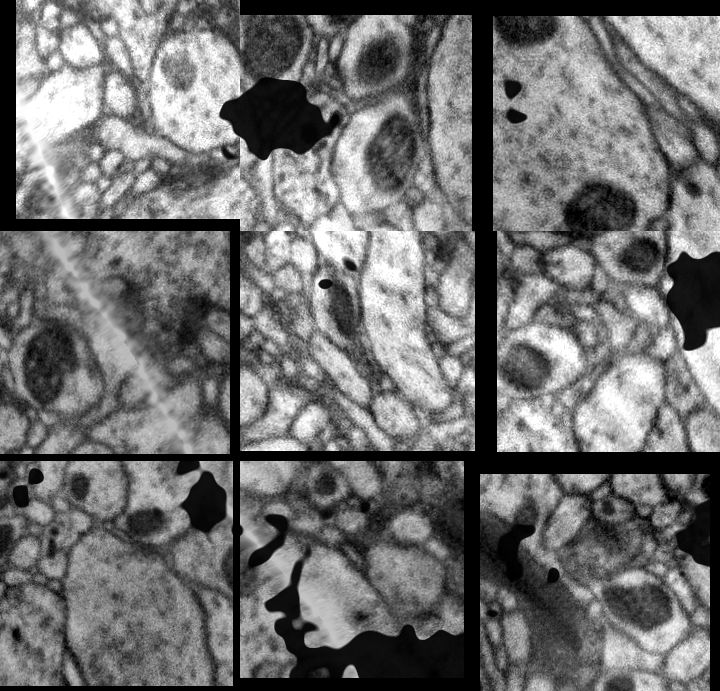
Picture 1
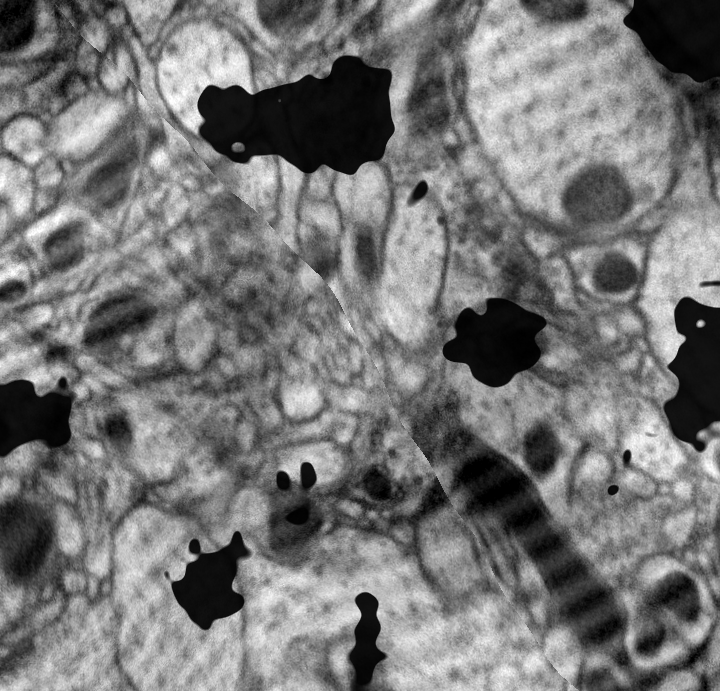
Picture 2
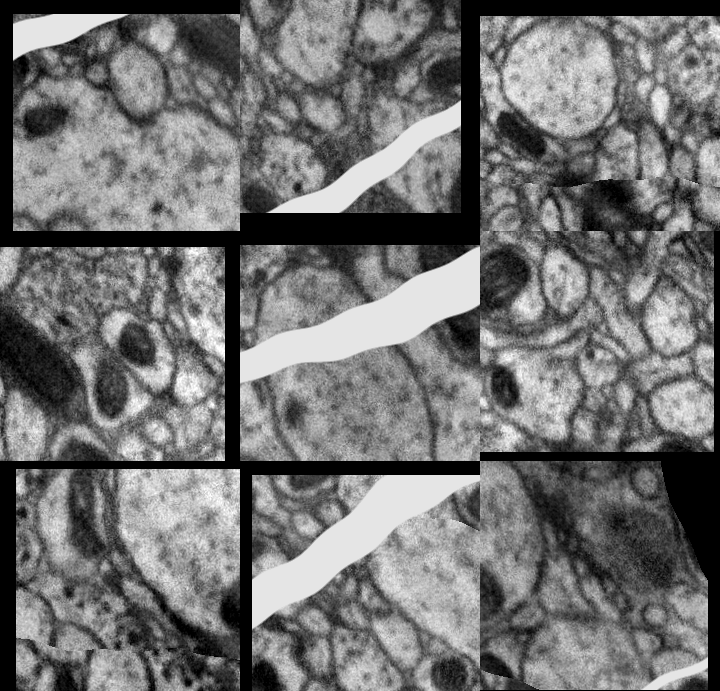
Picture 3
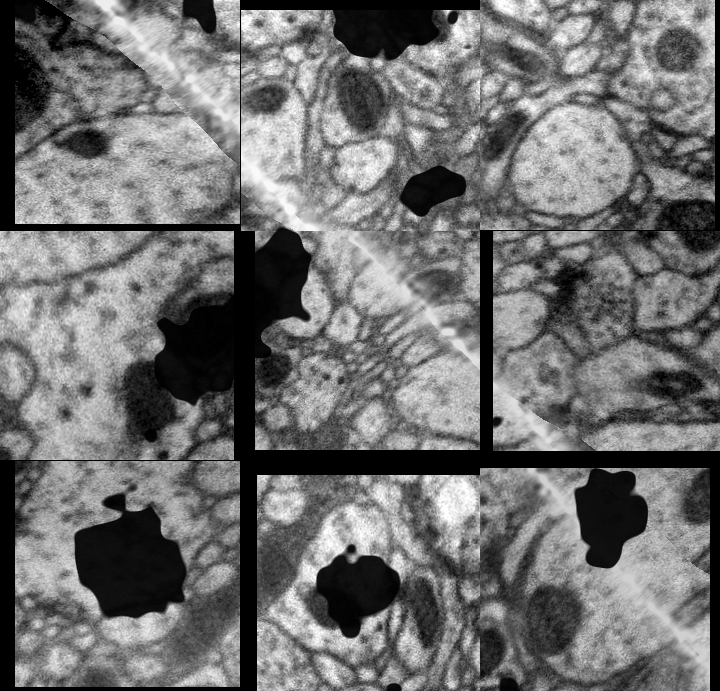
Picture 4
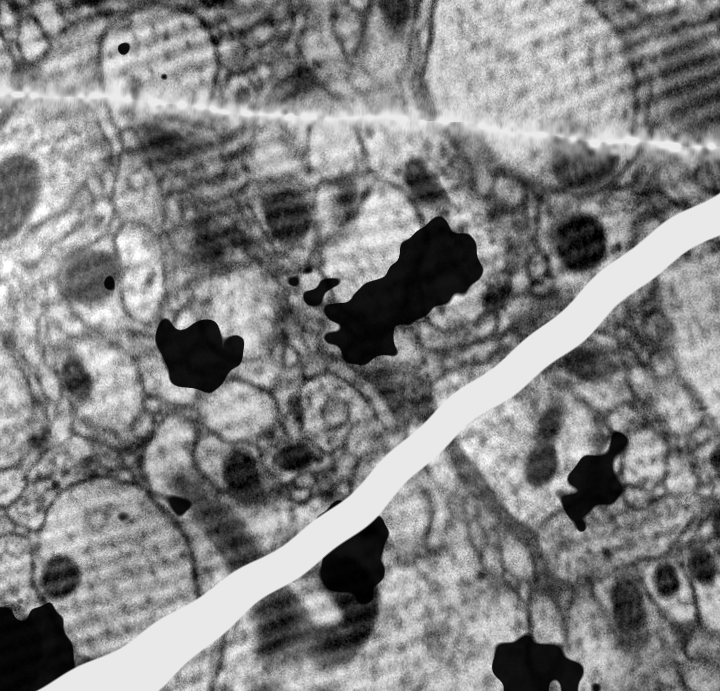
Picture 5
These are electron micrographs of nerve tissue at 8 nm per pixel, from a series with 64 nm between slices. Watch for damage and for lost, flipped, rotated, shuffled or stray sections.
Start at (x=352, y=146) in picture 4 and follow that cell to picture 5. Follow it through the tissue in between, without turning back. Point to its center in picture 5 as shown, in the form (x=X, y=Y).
(x=144, y=264)

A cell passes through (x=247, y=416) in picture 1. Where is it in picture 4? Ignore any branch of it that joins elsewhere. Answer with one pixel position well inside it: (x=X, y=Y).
(x=381, y=289)

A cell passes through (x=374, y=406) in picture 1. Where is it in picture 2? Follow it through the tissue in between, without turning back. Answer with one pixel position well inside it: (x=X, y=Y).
(x=410, y=377)

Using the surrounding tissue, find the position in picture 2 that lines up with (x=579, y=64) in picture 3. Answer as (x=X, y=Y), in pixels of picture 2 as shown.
(x=223, y=72)

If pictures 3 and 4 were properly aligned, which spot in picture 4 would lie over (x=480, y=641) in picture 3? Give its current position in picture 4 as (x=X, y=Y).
(x=511, y=641)

